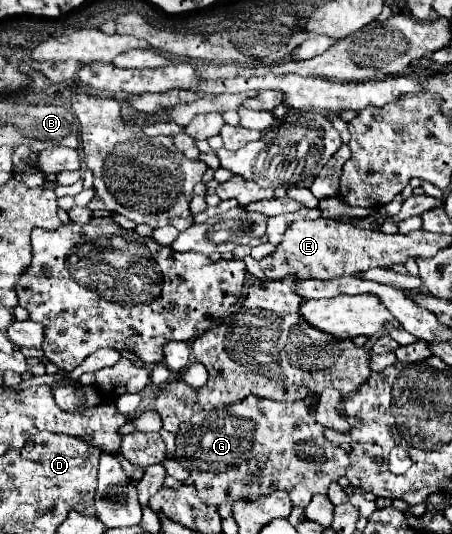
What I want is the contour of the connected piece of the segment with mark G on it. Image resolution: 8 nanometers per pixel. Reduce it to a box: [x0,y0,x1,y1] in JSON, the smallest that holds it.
[175,396,349,508]

